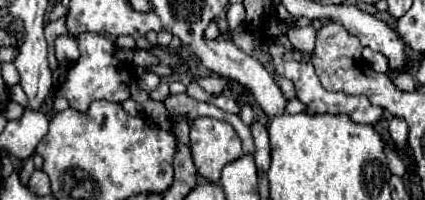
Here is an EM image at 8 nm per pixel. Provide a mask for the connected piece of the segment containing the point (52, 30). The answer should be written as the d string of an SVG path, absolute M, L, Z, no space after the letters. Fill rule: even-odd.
M66 17L58 19L58 21L50 21L46 27L44 27L44 35L46 35L46 41L48 41L48 63L52 69L56 69L58 61L54 57L54 41L60 37L60 35L66 35Z

